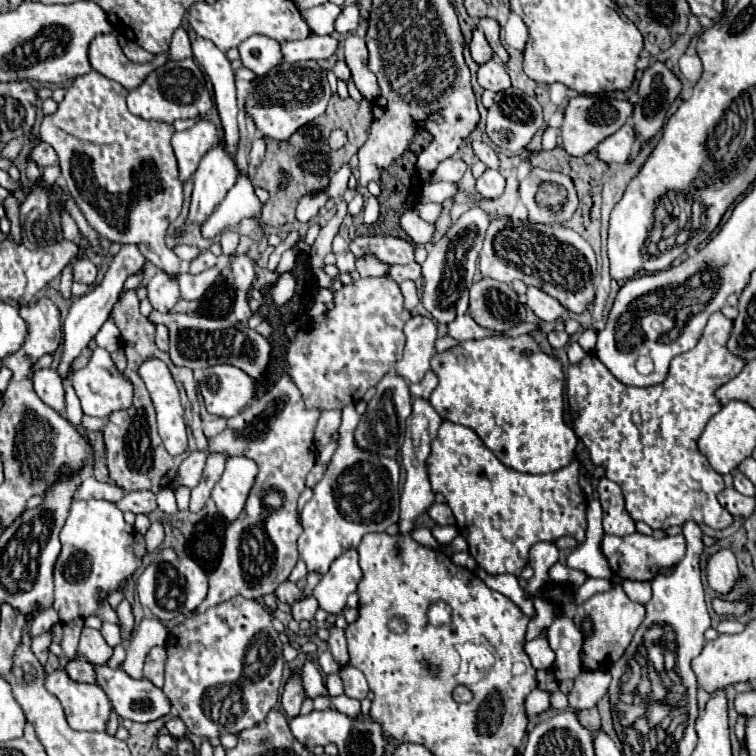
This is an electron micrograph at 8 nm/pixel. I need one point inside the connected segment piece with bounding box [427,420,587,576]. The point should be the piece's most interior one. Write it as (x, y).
(502, 513)

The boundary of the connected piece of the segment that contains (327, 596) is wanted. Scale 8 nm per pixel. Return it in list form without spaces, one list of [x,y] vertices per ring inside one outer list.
[[[349,550],[331,564],[327,574],[323,574],[313,596],[325,612],[341,614],[347,606],[347,596],[357,590],[359,580],[361,568],[357,564],[357,550]]]

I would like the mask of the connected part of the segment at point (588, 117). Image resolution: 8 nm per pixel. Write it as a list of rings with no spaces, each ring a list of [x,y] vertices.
[[[575,96],[565,108],[565,120],[561,126],[561,146],[571,156],[585,156],[593,152],[605,138],[615,134],[631,116],[633,106],[627,100],[601,98],[601,96]]]

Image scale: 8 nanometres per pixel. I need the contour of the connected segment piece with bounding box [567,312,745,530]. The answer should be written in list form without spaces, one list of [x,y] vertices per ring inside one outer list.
[[[715,312],[697,346],[675,356],[667,380],[657,386],[635,388],[621,384],[595,354],[587,354],[581,364],[567,370],[567,398],[577,412],[575,434],[591,452],[591,460],[605,466],[605,476],[621,486],[625,512],[653,530],[683,526],[687,520],[725,528],[733,520],[717,502],[723,478],[697,450],[697,438],[721,410],[715,390],[735,378],[745,366],[725,346],[731,326],[729,318]]]

